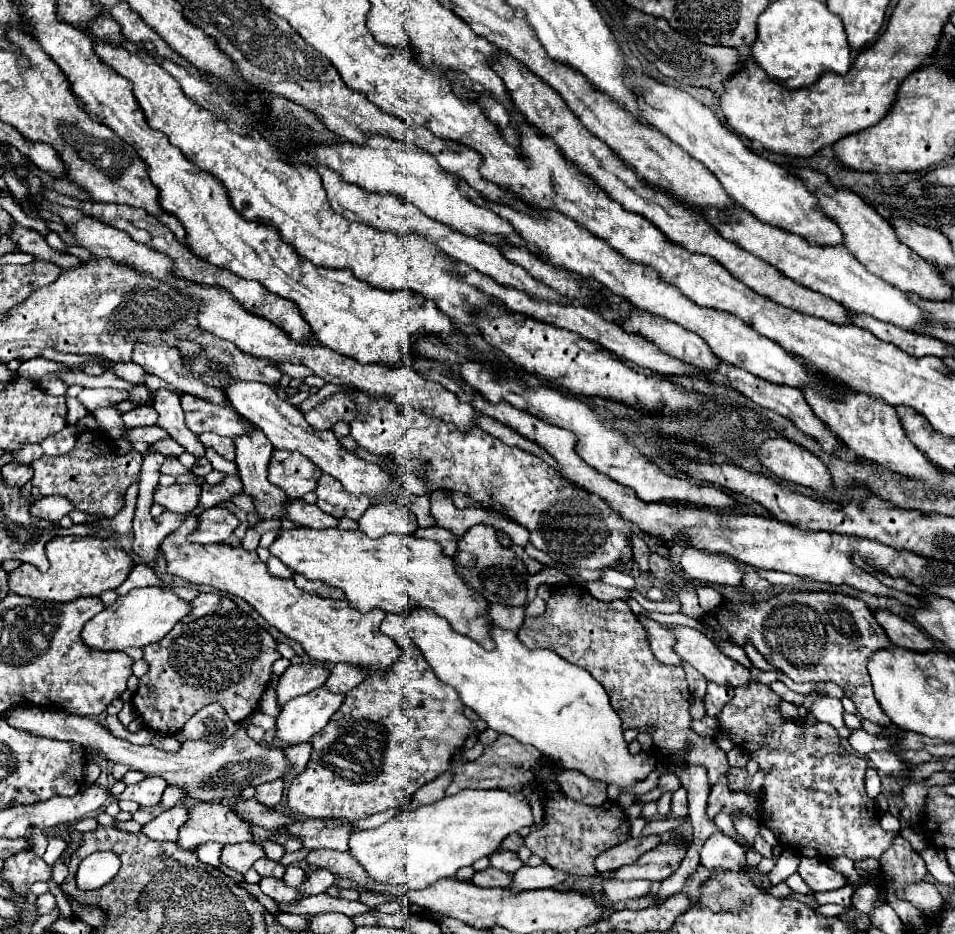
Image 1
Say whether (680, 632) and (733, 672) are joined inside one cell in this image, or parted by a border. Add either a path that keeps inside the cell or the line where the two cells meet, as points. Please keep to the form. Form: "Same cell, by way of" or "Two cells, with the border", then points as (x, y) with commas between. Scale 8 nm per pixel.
Same cell, by way of (732, 673)

